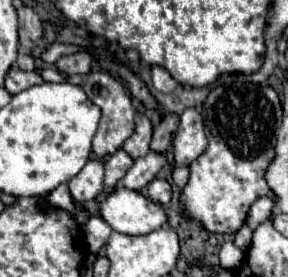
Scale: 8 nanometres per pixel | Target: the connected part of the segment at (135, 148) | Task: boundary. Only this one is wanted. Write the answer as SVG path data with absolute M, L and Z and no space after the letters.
M137 115L137 127L135 127L135 133L123 143L123 149L127 151L127 155L133 157L133 159L139 159L139 157L147 155L147 153L151 151L151 149L149 149L151 133L153 133L151 121L149 121L145 115Z

